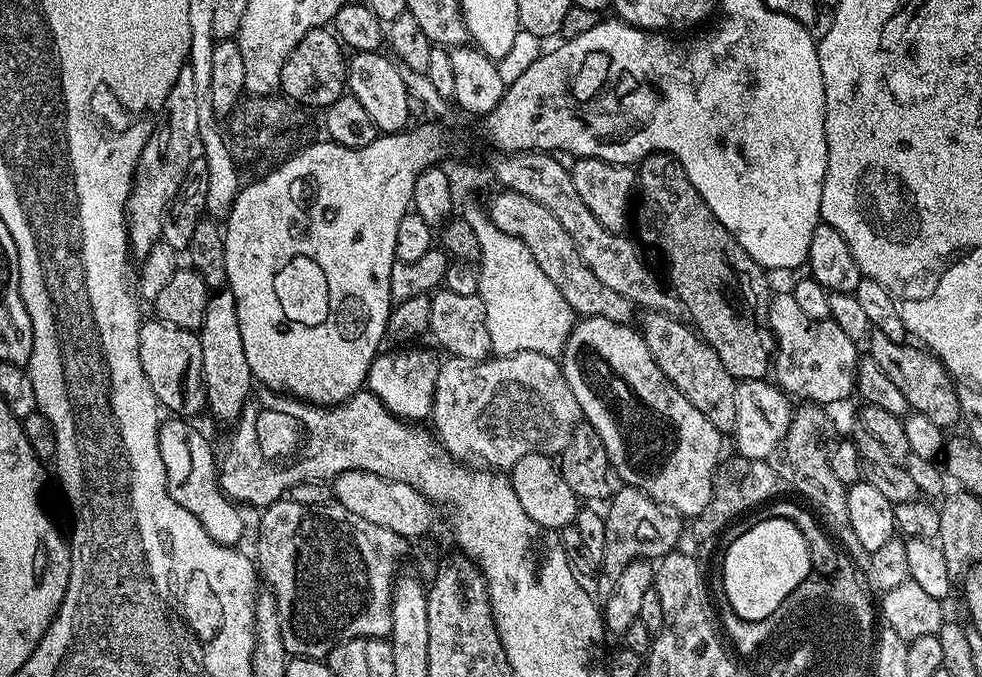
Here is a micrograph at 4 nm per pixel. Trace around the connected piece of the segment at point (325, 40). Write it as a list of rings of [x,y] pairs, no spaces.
[[[327,27],[312,28],[306,38],[302,38],[302,42],[290,50],[286,62],[282,62],[279,91],[297,105],[305,104],[308,108],[323,110],[339,96],[345,95],[347,82],[348,60],[335,31]]]

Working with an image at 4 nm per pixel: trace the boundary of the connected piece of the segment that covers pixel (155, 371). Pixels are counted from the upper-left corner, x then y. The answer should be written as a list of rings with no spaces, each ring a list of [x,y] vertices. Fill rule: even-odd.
[[[159,318],[145,319],[140,325],[138,334],[138,358],[142,362],[142,370],[146,374],[146,382],[150,382],[150,390],[154,390],[156,401],[161,409],[168,408],[180,418],[196,418],[206,408],[204,398],[204,375],[202,374],[202,342],[193,329],[168,324]]]

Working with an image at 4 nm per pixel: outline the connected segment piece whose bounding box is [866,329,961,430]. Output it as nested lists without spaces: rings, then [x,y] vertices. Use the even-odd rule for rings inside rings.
[[[871,329],[866,338],[866,348],[869,356],[885,371],[886,378],[894,383],[899,391],[906,397],[906,402],[911,411],[918,412],[932,420],[935,425],[943,430],[958,424],[961,419],[959,396],[953,379],[947,372],[947,367],[925,349],[910,346],[911,343],[894,343],[886,334],[876,329]]]

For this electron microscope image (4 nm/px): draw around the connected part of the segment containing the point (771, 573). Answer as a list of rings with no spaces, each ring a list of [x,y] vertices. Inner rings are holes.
[[[770,518],[769,521],[759,522],[758,526],[752,526],[743,536],[730,542],[730,546],[723,549],[722,555],[725,592],[730,606],[742,619],[760,620],[773,614],[783,600],[813,571],[806,538],[799,533],[794,522],[782,518]]]

